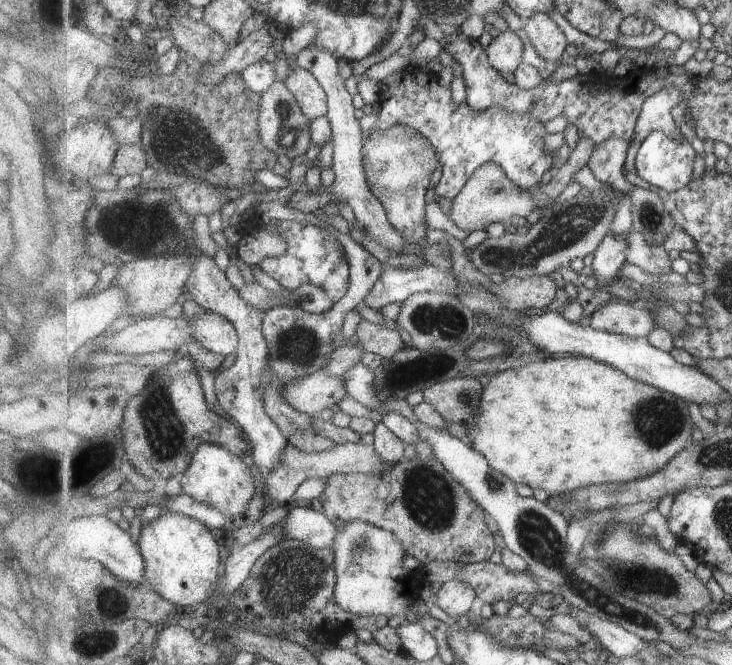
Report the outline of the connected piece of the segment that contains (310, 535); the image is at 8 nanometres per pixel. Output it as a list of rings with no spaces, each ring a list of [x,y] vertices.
[[[315,504],[311,507],[295,507],[281,524],[283,536],[307,542],[311,548],[332,548],[338,528]]]

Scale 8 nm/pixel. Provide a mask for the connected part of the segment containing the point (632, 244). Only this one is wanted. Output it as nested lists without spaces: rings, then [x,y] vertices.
[[[637,230],[627,233],[629,250],[627,261],[638,266],[643,272],[653,276],[667,274],[673,270],[673,260],[669,258],[669,252],[663,246],[651,246],[651,243]]]

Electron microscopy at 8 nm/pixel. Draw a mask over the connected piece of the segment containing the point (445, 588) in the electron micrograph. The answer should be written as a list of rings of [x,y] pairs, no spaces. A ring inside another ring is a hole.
[[[451,580],[442,583],[437,594],[437,602],[438,606],[451,617],[461,616],[461,614],[471,616],[469,610],[477,597],[477,593],[469,584]]]

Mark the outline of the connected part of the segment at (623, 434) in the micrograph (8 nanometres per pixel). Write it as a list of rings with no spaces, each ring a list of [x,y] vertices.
[[[552,356],[541,362],[509,368],[497,376],[492,376],[484,388],[483,402],[481,402],[479,412],[477,412],[477,420],[466,425],[468,438],[473,448],[487,458],[491,468],[502,472],[516,483],[528,485],[532,490],[543,489],[548,495],[573,492],[579,488],[593,485],[617,485],[618,482],[635,482],[641,478],[649,478],[663,470],[677,454],[687,450],[687,446],[691,443],[693,430],[698,429],[689,416],[689,403],[686,400],[667,391],[659,390],[655,386],[639,382],[639,380],[635,380],[619,370],[618,367],[589,356]]]

